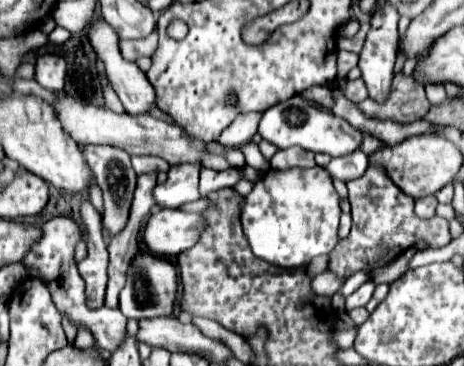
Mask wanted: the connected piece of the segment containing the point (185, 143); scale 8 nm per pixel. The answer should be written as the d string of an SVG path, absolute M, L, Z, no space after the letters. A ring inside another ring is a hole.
M56 91L56 101L52 103L52 109L60 117L64 131L68 131L68 135L78 143L114 145L128 151L130 155L156 155L168 161L170 165L196 163L200 161L202 149L206 149L204 141L186 135L184 129L176 125L168 125L160 119L154 119L152 115L128 115L128 113L120 115L104 107L84 105L78 103L74 97L66 95L66 91Z

